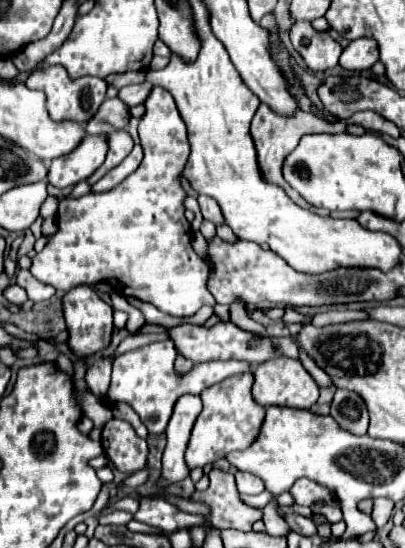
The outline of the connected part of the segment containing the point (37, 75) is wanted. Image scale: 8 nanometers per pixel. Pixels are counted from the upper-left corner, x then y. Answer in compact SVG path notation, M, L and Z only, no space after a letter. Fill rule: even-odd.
M49 65L49 67L33 69L31 75L27 77L25 85L29 89L39 89L47 95L47 111L49 111L51 119L57 119L57 121L71 119L71 121L77 121L83 125L85 125L85 121L89 121L95 115L97 107L105 99L105 91L107 91L107 83L103 79L91 77L91 75L73 79L73 77L69 77L65 67L61 67L61 65Z

